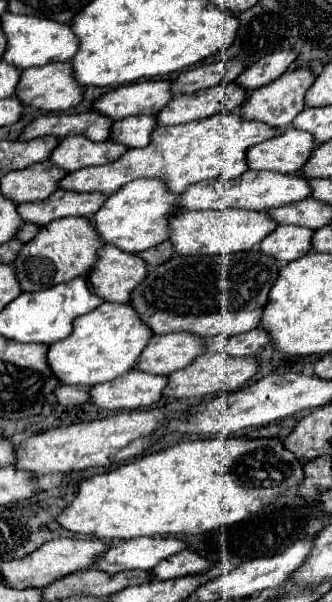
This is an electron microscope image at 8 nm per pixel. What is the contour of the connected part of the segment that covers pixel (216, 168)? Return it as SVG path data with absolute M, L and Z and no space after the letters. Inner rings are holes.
M217 114L203 120L193 120L179 126L155 128L149 146L127 150L121 158L105 166L81 168L61 178L59 188L71 192L101 192L113 194L123 184L137 178L163 178L173 194L183 192L189 184L211 178L237 178L247 170L245 150L275 136L275 128L263 122L241 120L237 114ZM247 138L247 142L245 142Z

